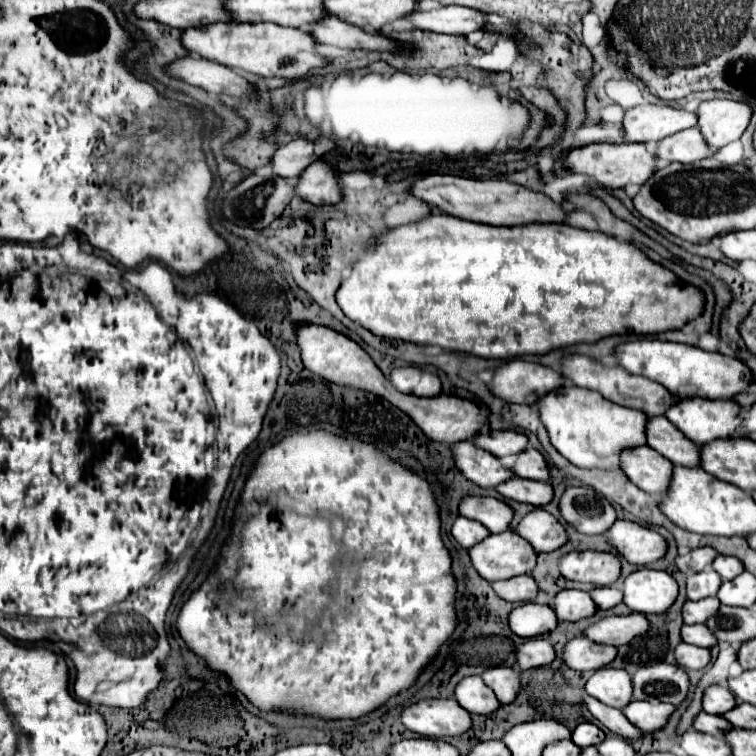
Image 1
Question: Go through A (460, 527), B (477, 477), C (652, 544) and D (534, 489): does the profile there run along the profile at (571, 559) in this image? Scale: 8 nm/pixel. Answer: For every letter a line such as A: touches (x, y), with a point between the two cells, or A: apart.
A: apart
B: apart
C: touches (616, 554)
D: apart

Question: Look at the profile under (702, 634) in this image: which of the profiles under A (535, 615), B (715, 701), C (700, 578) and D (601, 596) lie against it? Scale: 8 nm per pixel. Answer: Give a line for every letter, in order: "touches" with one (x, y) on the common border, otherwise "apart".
A: apart
B: apart
C: apart
D: apart

